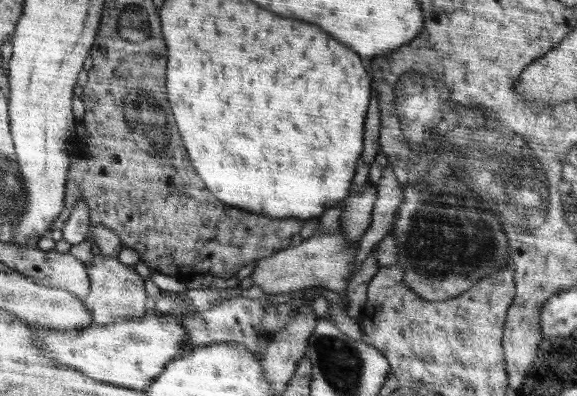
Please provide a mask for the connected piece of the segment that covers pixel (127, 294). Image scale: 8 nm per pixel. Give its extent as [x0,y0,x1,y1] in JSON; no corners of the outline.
[83,249,148,326]

